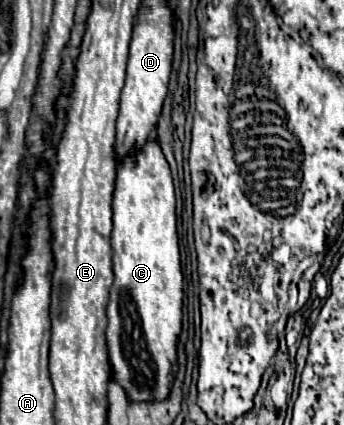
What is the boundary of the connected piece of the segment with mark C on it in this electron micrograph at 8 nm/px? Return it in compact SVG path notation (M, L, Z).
M147 142L139 150L139 156L129 156L119 166L111 220L115 280L107 304L107 350L113 380L125 390L131 402L159 402L169 396L177 376L183 274L177 242L175 190L169 164L157 142Z

